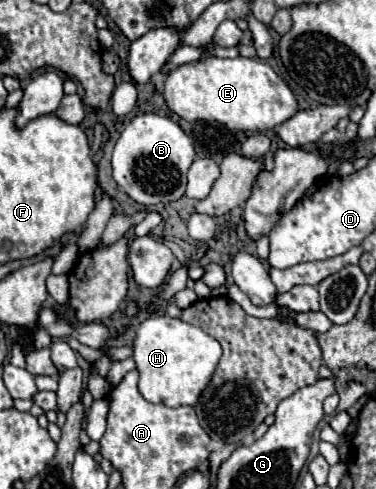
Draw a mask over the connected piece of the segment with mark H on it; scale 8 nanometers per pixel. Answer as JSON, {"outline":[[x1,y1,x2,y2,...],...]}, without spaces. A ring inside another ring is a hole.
{"outline":[[151,316,137,326,133,358,139,370,139,390,145,400,165,406,195,406,207,388,217,362,221,358,219,342,205,334,199,326,191,326,179,318]]}

